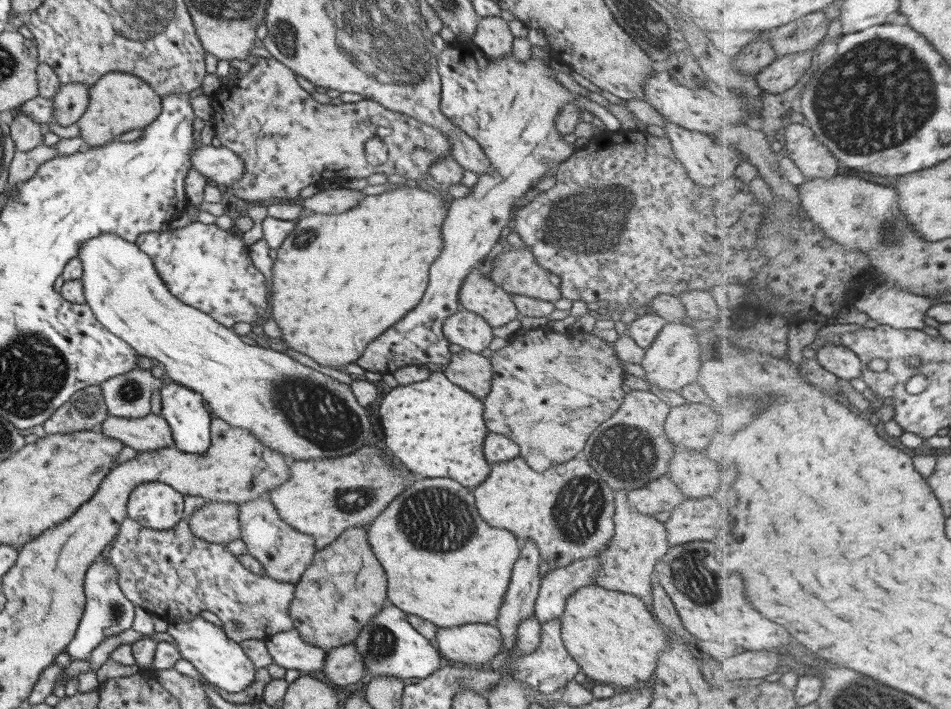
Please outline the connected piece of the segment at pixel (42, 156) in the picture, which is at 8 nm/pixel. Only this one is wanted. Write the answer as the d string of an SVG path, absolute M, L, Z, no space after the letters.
M43 144L27 150L27 152L16 150L8 167L8 184L14 185L19 181L29 179L43 162L61 156L56 152L54 148Z

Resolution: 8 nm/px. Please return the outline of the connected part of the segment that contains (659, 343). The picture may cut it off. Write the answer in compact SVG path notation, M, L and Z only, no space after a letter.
M683 320L671 323L665 323L657 336L651 341L651 345L644 349L645 353L641 359L640 366L645 372L645 381L650 385L650 388L659 390L679 390L681 386L689 384L699 368L699 338L695 336L697 325L690 327Z

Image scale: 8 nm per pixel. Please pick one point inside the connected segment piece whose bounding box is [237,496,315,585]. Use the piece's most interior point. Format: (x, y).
(284, 553)

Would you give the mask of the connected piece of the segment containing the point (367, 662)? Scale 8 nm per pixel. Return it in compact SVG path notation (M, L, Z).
M386 604L359 629L351 644L357 655L363 658L366 673L364 676L368 679L393 676L393 678L401 678L405 683L415 682L427 678L445 662L435 645L411 628L411 624L405 621L405 616L406 614L396 607Z

